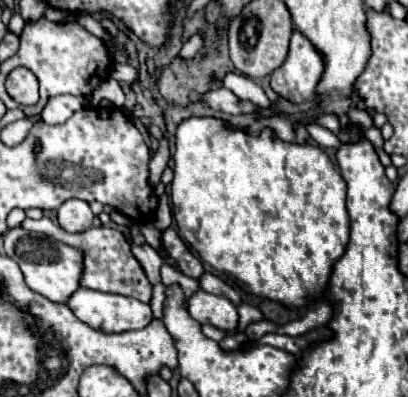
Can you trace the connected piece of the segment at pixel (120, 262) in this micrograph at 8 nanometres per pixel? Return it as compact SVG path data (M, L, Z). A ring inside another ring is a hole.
M42 217L40 221L26 219L22 223L22 227L30 229L30 231L44 233L44 235L50 235L56 241L62 241L62 243L74 247L74 249L80 249L82 255L84 255L84 271L82 271L80 285L84 285L88 289L96 289L96 291L128 295L128 297L134 297L134 299L138 299L142 303L150 303L150 299L152 299L152 283L148 281L140 261L132 255L128 239L118 229L112 229L112 227L90 227L88 231L72 235L72 233L64 231L60 225L56 225L54 221L50 221L48 217Z

